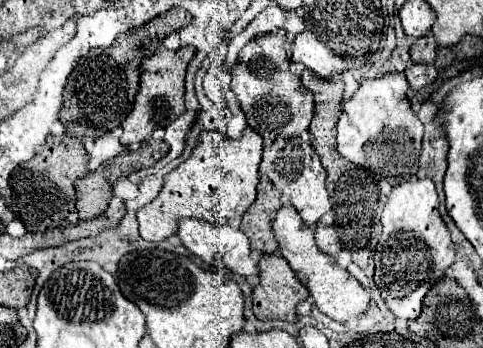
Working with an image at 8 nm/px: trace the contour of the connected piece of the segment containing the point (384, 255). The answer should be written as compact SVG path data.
M418 179L418 181L406 181L400 183L392 189L392 193L388 195L388 203L384 205L382 211L382 225L384 231L380 235L380 241L376 245L376 253L374 253L374 261L376 267L392 267L392 271L384 271L384 273L392 273L392 277L396 275L422 275L422 277L444 277L444 271L454 263L454 243L450 239L450 231L446 227L446 223L442 221L440 213L438 213L438 193L436 187L432 183L432 179Z

